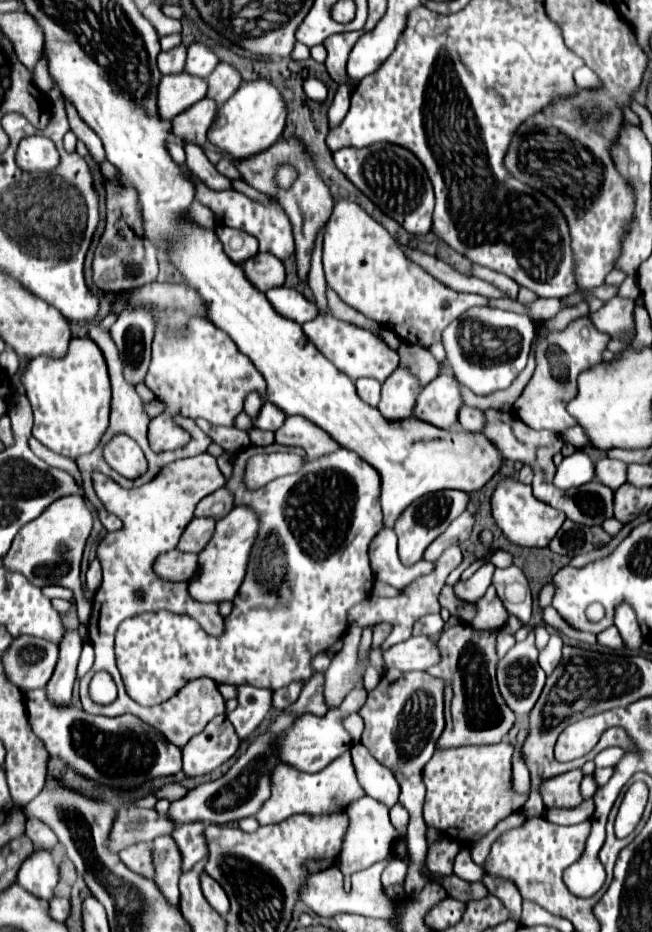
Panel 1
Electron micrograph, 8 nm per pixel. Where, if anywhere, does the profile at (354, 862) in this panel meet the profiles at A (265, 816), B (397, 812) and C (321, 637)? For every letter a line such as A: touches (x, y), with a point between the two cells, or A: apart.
A: touches (354, 800)
B: touches (393, 825)
C: apart

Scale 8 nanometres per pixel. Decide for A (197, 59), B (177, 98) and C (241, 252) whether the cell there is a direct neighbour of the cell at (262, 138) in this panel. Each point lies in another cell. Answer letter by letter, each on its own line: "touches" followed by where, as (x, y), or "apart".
A: apart
B: apart
C: apart

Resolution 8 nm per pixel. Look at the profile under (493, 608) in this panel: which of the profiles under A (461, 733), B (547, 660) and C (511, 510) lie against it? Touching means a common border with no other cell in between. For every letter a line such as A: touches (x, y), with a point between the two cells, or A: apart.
A: touches (482, 629)
B: apart
C: apart

